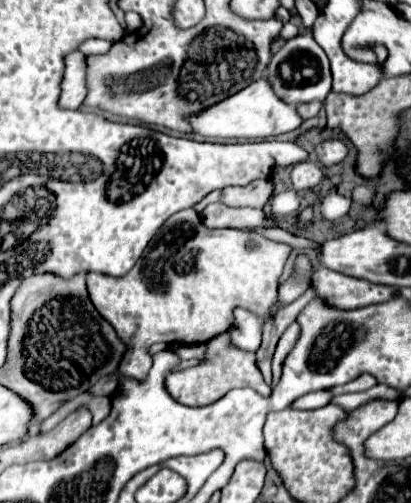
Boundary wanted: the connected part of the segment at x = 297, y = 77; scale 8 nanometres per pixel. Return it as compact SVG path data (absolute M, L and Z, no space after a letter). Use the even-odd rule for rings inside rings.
M301 29L301 33L287 41L287 45L271 59L267 67L267 79L271 79L275 93L285 103L309 103L323 101L331 91L331 71L325 51L311 39L311 29Z

